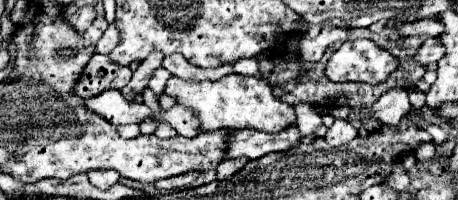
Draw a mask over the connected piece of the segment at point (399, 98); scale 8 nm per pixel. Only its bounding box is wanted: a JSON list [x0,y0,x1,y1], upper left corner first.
[370,88,412,126]

